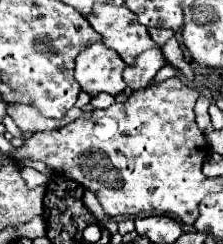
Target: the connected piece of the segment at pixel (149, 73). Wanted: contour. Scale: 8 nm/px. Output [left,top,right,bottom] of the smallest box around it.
[125,48,165,90]

